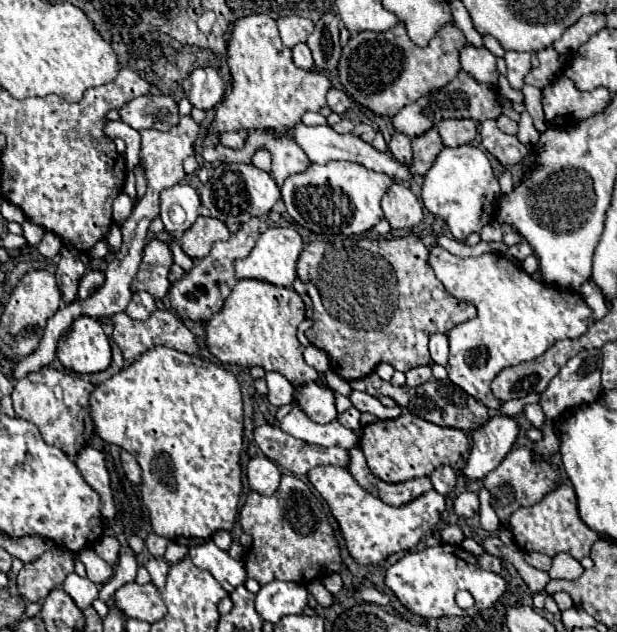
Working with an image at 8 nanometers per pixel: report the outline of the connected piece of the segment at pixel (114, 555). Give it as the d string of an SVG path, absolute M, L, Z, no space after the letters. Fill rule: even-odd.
M104 536L95 543L94 550L109 565L115 565L119 559L119 541L116 537Z

